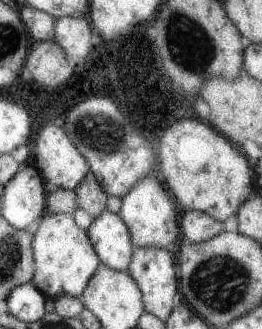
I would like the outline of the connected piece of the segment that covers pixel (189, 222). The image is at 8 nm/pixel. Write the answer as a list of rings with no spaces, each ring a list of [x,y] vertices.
[[[185,210],[179,227],[185,241],[201,243],[201,241],[207,241],[207,239],[211,239],[221,232],[232,231],[234,226],[235,220],[233,218],[217,221],[203,211]]]

